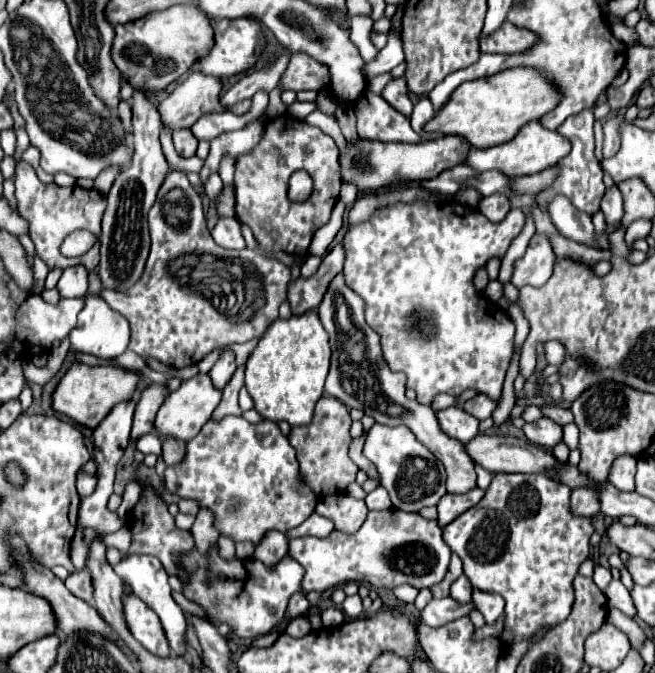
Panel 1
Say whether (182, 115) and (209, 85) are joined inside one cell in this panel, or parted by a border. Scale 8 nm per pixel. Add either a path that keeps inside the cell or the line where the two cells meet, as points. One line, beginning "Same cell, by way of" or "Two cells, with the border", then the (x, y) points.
Same cell, by way of (192, 96)

